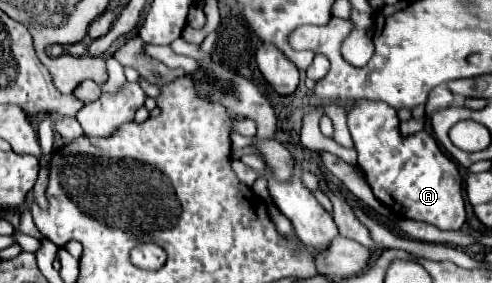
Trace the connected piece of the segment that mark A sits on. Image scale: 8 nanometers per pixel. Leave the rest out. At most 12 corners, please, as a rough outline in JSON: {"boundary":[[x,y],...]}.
{"boundary":[[387,103],[347,125],[373,195],[401,219],[461,229],[457,165]]}

